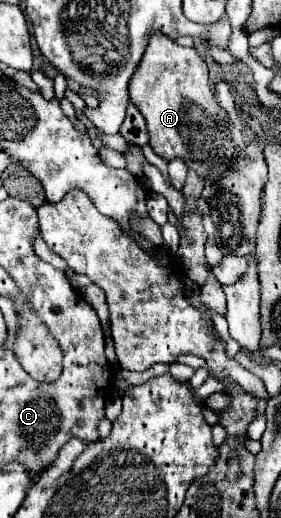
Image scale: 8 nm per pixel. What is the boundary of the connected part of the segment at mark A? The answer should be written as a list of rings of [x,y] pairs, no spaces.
[[[154,33],[150,37],[150,43],[146,47],[146,53],[142,61],[138,63],[130,83],[128,83],[128,95],[130,101],[138,107],[138,111],[146,119],[146,127],[150,133],[150,145],[152,149],[166,161],[170,159],[184,159],[186,165],[198,165],[198,173],[210,181],[212,177],[218,177],[218,173],[224,169],[224,161],[238,155],[238,149],[244,147],[244,143],[234,143],[226,121],[218,115],[220,105],[214,101],[214,95],[210,91],[210,79],[208,79],[208,67],[202,55],[196,47],[182,47],[164,33]]]

